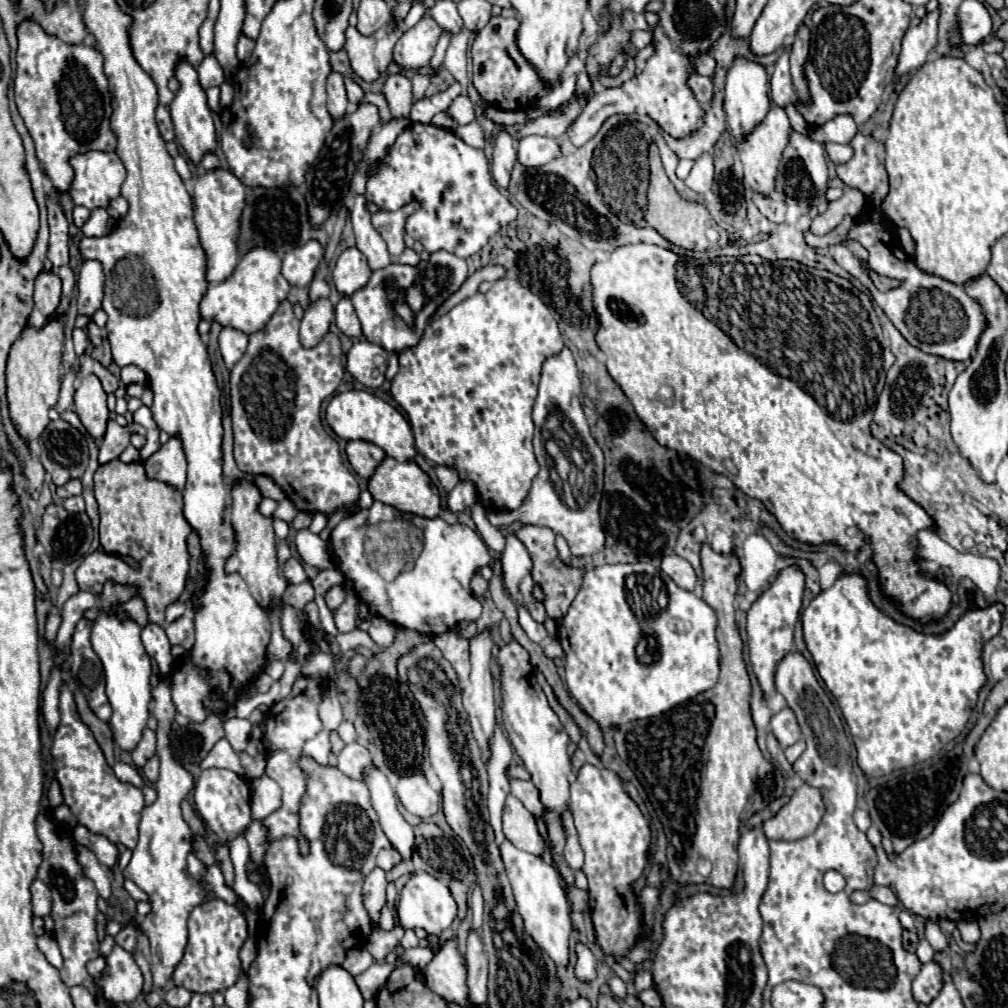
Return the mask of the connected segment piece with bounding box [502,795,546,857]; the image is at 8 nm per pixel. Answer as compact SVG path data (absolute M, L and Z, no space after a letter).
M508 795L508 799L506 799L502 823L504 823L506 839L512 841L518 849L528 851L538 857L544 853L546 841L538 831L536 819L514 795Z

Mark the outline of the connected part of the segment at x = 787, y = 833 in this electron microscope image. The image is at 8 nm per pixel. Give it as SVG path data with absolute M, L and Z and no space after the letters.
M804 783L796 789L796 793L790 797L790 801L768 819L762 827L766 839L778 839L778 841L794 841L802 839L818 827L820 819L824 815L824 801L820 789Z

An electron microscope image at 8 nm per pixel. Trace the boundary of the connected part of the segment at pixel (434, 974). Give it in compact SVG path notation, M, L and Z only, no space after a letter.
M444 941L434 959L422 969L426 987L458 1005L468 1005L466 965L458 953L456 941Z

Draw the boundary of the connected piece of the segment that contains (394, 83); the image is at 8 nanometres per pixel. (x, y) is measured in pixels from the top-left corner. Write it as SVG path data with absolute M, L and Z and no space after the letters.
M402 73L388 75L382 91L388 99L392 117L408 117L410 115L410 107L412 107L414 99L412 99L412 83L408 77L404 77Z

